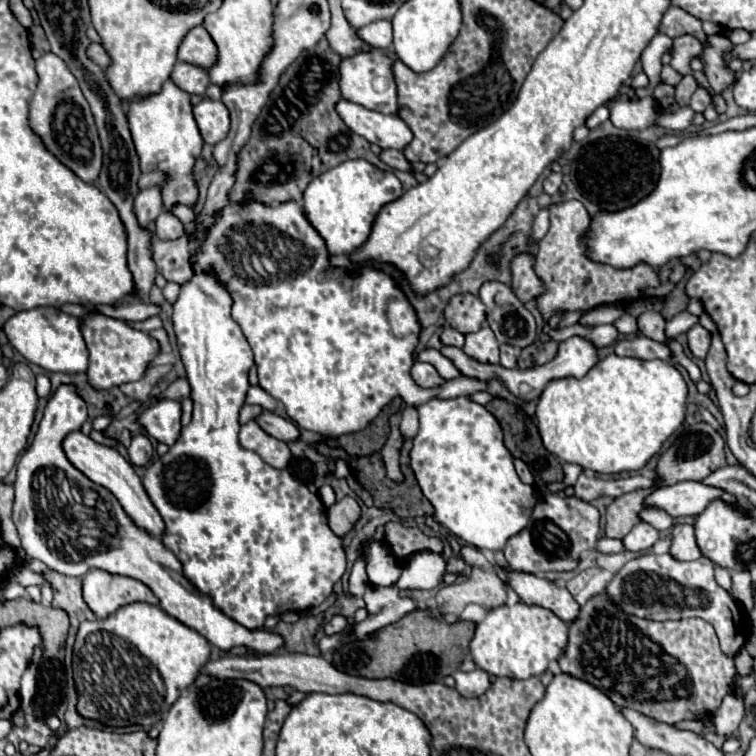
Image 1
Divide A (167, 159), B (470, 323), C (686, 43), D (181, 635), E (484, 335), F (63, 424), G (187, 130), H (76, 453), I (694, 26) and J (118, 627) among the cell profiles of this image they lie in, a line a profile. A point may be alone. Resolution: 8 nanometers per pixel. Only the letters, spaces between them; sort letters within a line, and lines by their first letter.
A G
B
C
D J
E
F
H
I

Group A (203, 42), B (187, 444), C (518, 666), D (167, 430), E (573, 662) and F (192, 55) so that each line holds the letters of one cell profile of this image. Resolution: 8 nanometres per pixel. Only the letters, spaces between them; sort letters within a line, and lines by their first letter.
A F
B
C
D
E

